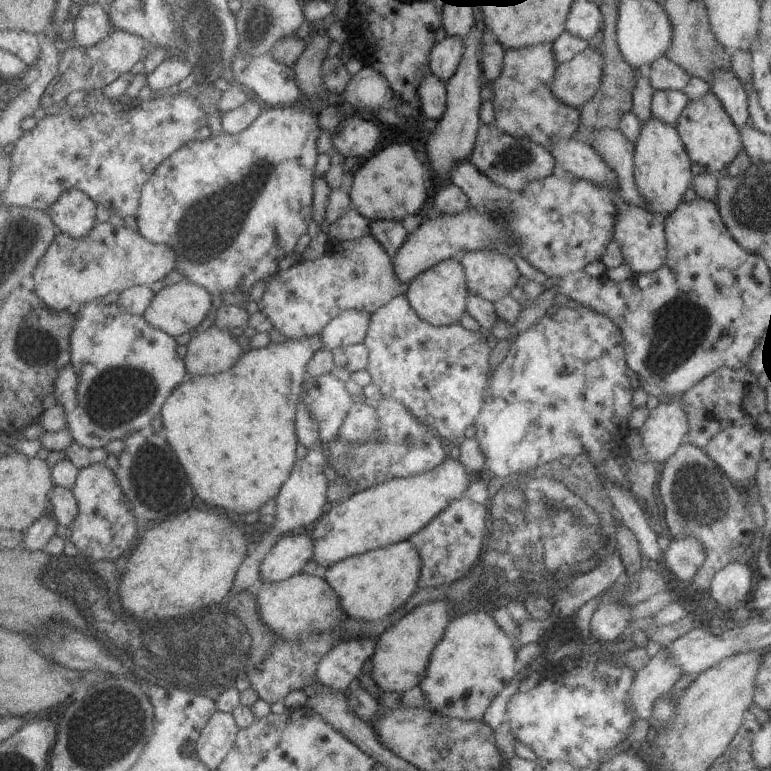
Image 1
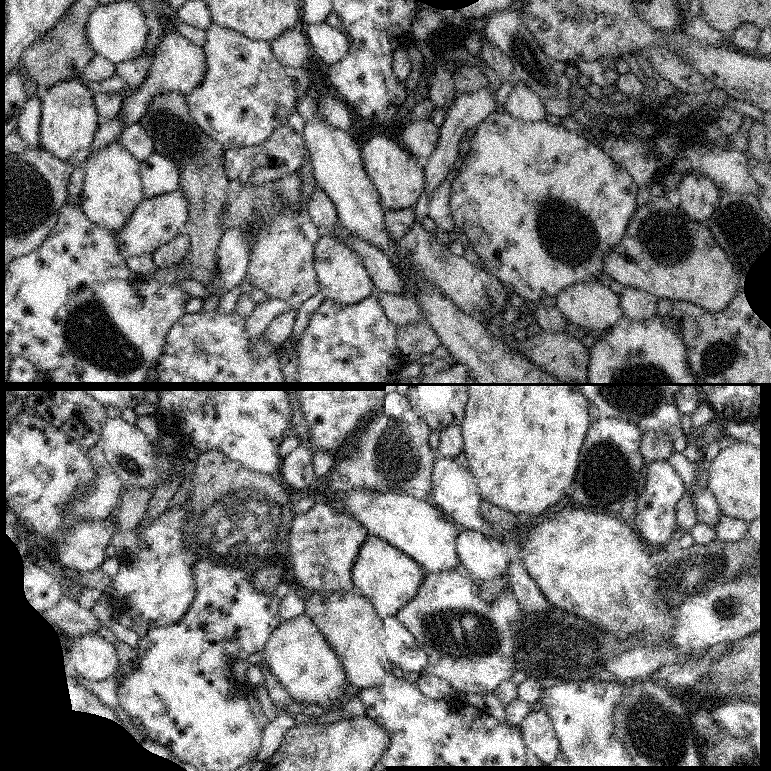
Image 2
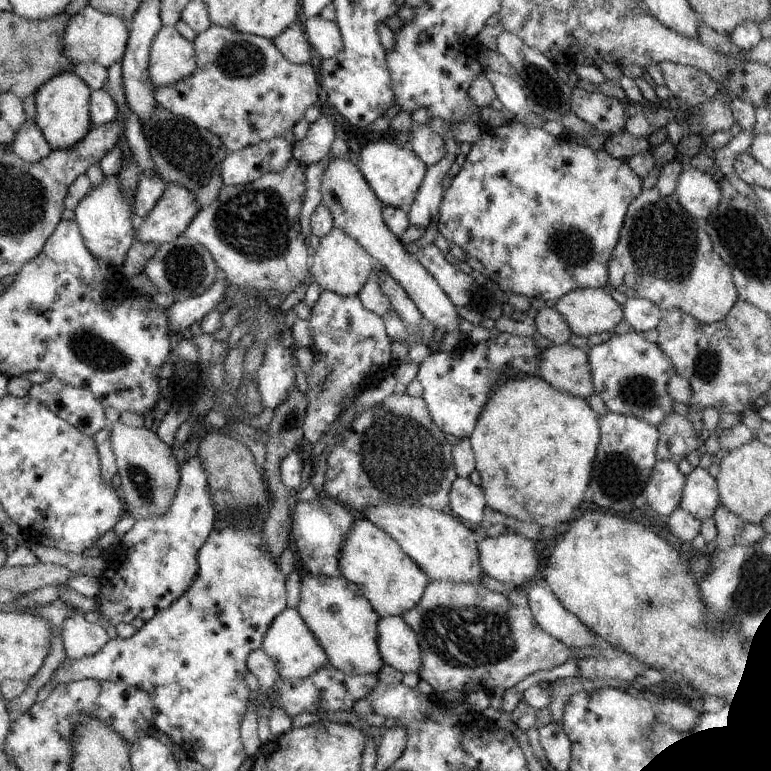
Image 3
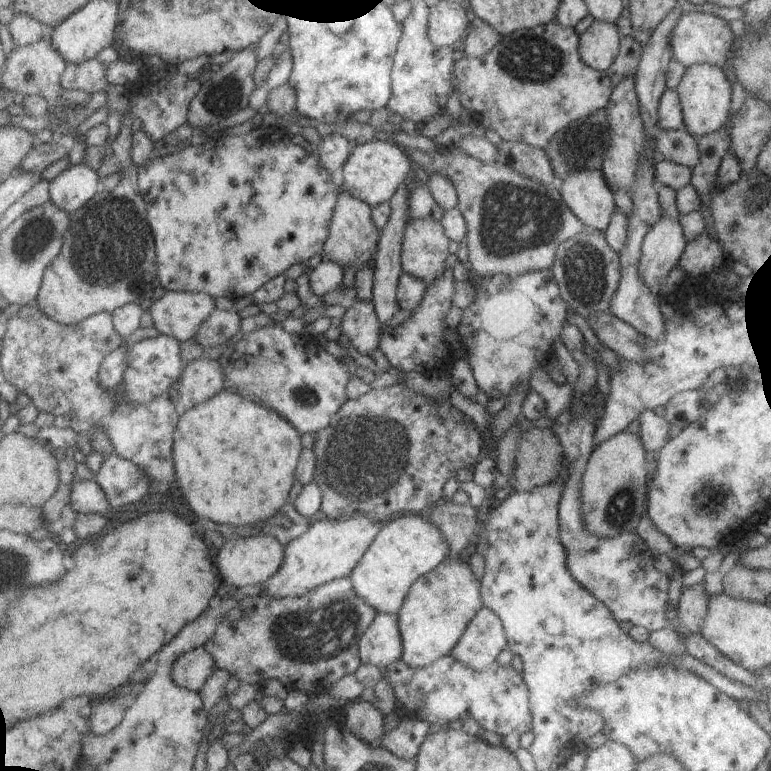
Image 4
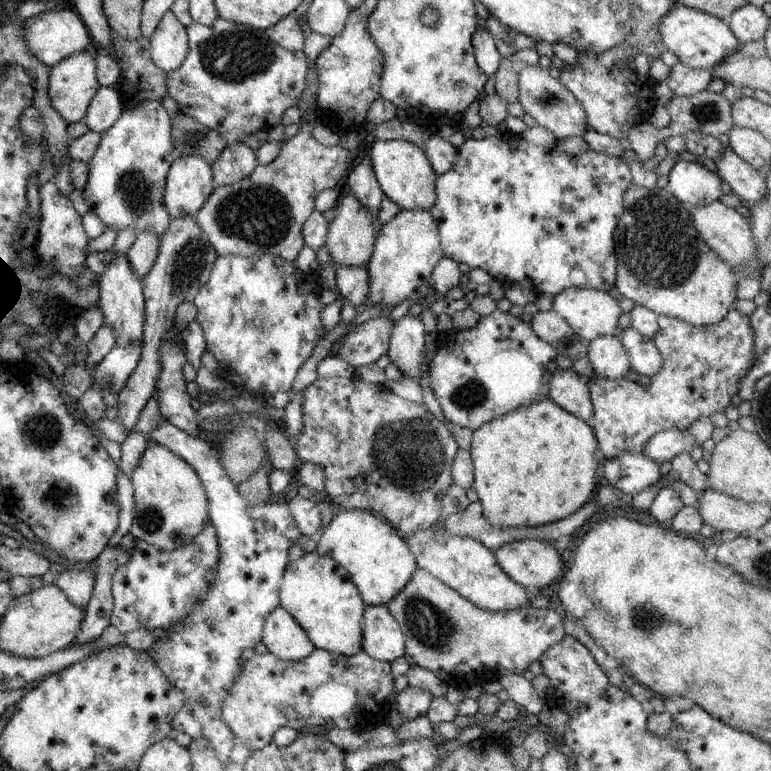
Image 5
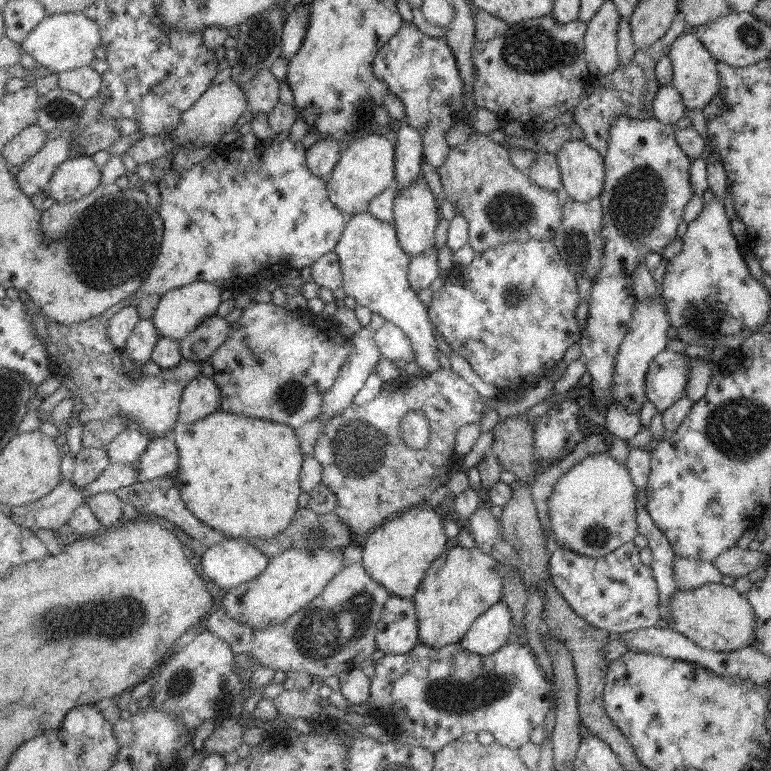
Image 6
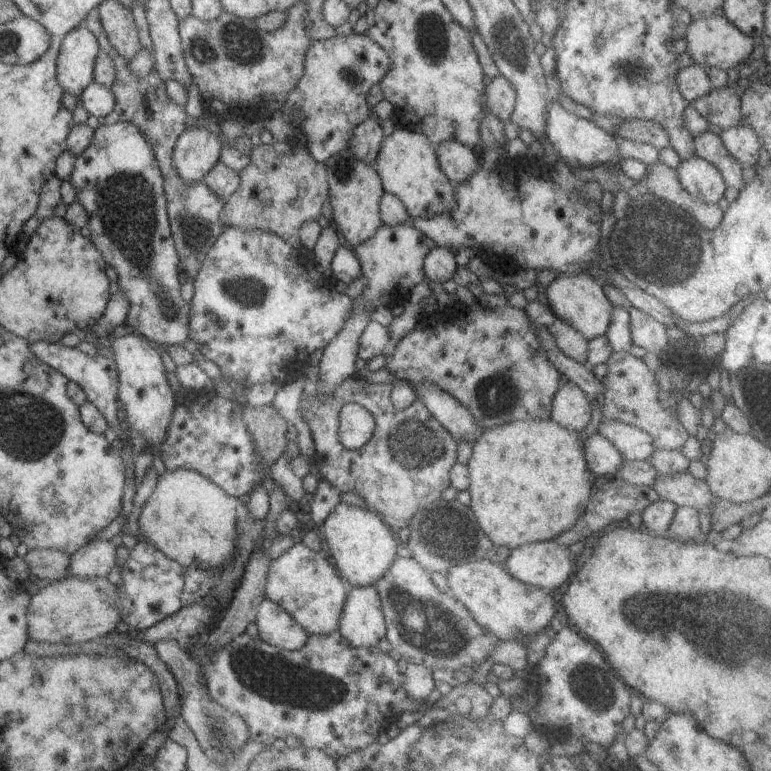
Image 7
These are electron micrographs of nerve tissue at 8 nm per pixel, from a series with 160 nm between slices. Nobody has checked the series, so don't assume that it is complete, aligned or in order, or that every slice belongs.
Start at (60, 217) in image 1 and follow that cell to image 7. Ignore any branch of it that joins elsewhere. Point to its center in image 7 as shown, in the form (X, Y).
(698, 176)

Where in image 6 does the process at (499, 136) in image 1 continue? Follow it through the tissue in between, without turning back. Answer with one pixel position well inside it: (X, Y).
(543, 174)

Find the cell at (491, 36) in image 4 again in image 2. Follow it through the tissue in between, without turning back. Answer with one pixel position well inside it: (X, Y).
(292, 49)

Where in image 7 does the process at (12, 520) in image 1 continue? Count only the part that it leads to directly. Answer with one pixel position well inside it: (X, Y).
(741, 468)

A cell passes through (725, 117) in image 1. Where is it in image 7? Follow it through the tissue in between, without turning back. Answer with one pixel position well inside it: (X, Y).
(77, 59)

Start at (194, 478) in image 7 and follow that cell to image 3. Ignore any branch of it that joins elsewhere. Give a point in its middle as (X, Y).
(149, 477)

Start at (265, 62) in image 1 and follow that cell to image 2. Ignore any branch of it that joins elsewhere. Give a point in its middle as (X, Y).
(469, 110)

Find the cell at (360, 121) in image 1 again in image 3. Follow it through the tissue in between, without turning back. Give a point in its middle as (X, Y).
(430, 147)

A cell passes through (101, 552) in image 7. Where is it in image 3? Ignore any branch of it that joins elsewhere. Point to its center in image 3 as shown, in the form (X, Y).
(81, 638)

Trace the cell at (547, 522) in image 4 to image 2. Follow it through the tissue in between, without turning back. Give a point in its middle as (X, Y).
(179, 690)

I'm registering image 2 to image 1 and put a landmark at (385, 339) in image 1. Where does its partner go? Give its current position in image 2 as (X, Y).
(386, 336)

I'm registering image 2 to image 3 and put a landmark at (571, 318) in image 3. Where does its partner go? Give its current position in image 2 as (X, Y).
(571, 315)

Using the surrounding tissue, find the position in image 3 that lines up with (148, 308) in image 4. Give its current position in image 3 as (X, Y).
(622, 308)

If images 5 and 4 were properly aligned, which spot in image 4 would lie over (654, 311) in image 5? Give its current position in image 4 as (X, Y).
(116, 311)

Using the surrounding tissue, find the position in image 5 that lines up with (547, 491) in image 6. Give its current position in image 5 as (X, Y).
(223, 491)

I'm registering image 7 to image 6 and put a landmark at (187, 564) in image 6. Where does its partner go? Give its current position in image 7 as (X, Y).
(583, 564)

